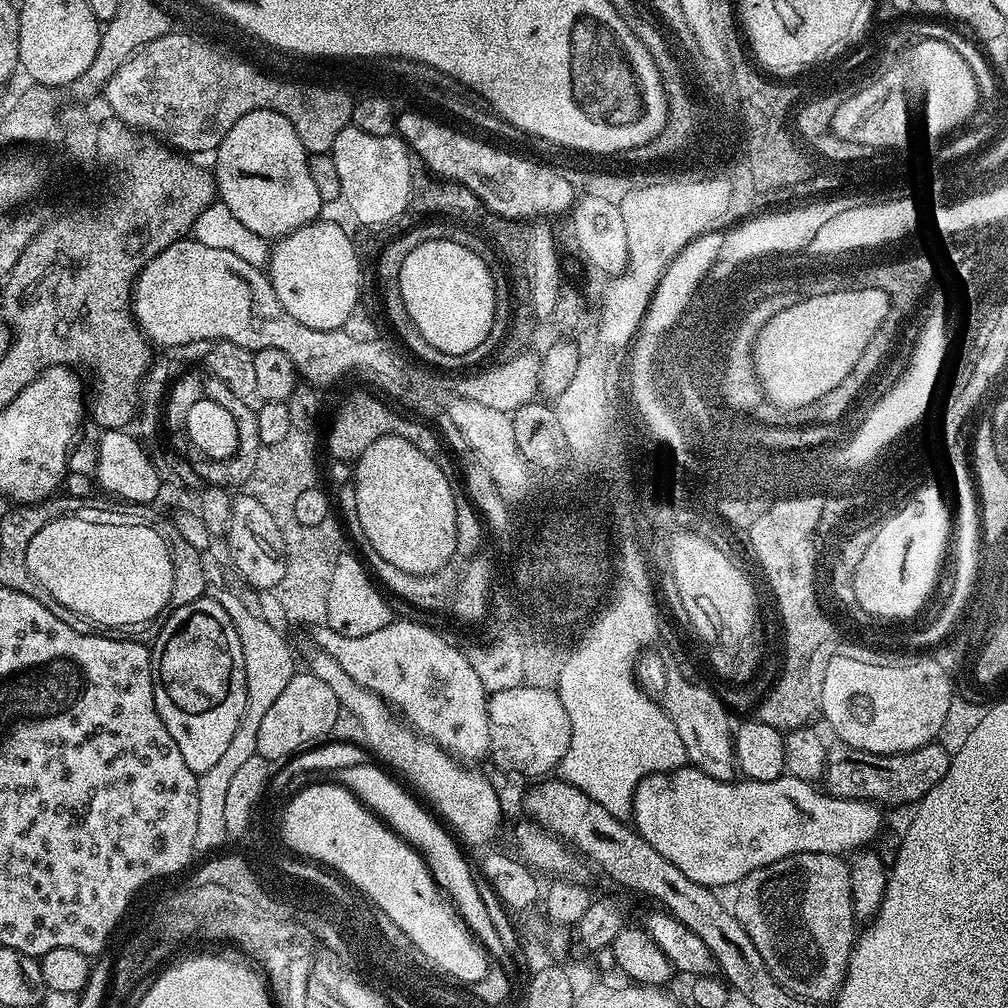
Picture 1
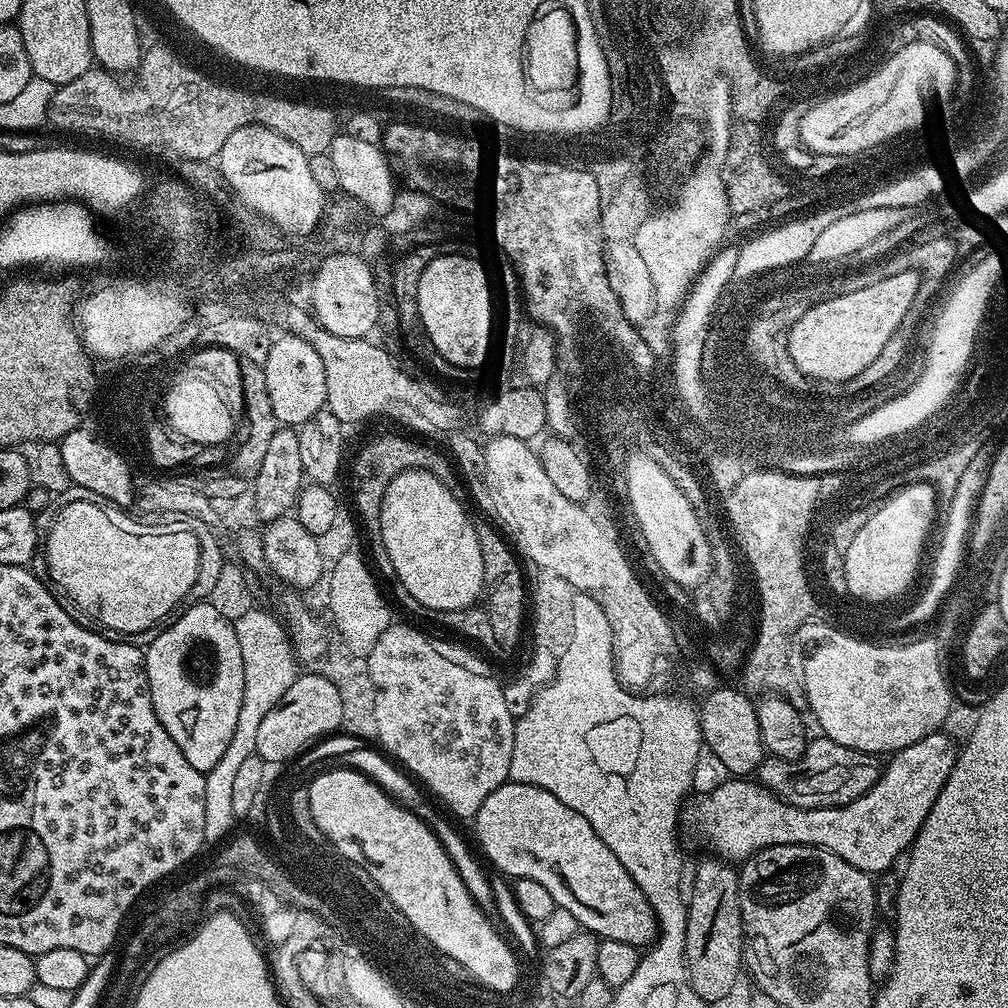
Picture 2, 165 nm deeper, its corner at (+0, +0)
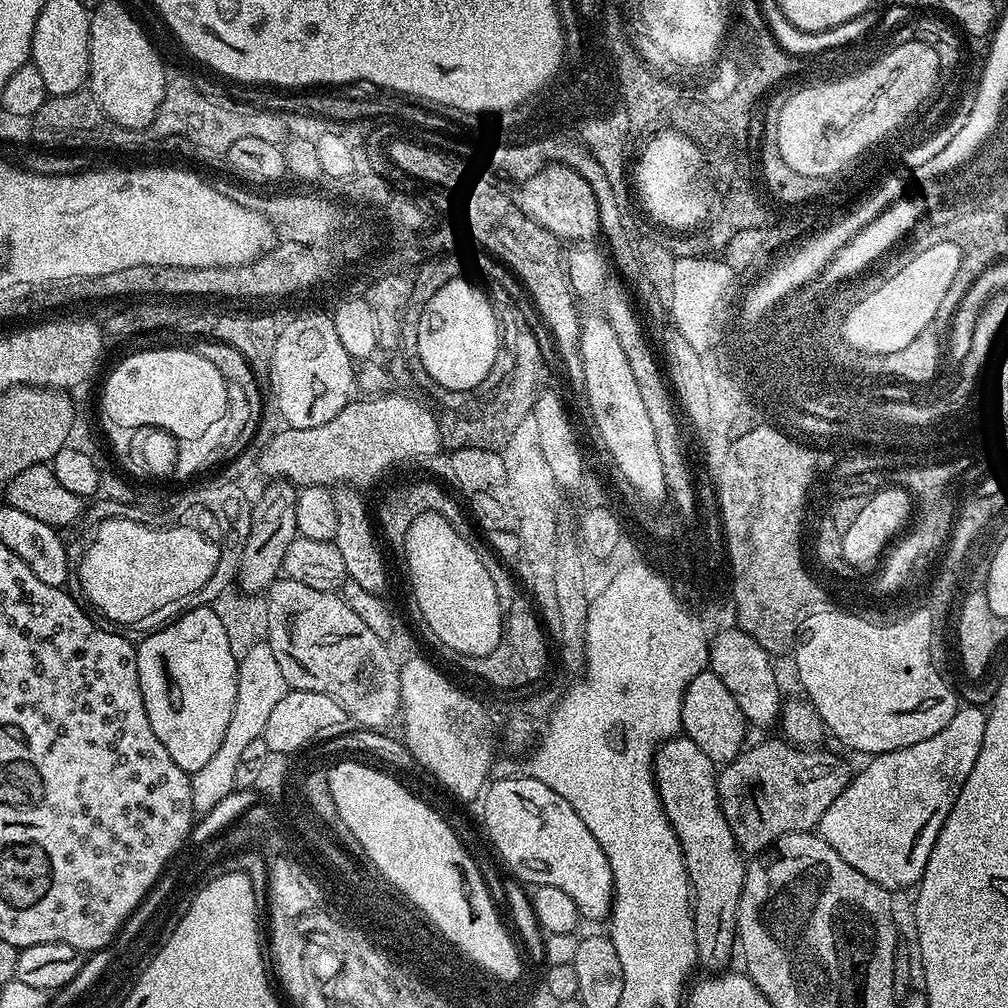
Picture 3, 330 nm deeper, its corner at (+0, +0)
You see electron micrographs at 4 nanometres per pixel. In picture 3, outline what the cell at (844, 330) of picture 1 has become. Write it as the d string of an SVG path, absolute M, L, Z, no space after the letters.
M940 241L922 253L913 254L908 268L895 278L884 278L873 292L866 293L856 305L853 303L846 314L847 338L857 344L857 353L870 351L878 358L892 357L910 346L937 313L946 290L959 272L961 255L960 244Z

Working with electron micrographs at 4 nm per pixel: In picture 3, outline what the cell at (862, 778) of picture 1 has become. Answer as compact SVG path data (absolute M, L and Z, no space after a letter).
M783 738L777 740L764 740L761 744L745 747L743 752L740 752L736 757L723 765L719 769L718 779L716 781L716 789L718 790L718 798L722 806L722 814L726 818L726 822L730 826L730 830L734 834L737 844L740 845L740 851L745 854L759 854L774 843L778 838L782 838L791 832L810 832L819 825L820 815L830 806L830 802L834 802L834 798L838 798L838 794L842 794L842 790L846 790L848 781L852 779L854 772L853 769L848 769L848 764L840 756L835 756L832 752L820 752L824 750L813 750L812 748L802 748L795 744L789 744Z

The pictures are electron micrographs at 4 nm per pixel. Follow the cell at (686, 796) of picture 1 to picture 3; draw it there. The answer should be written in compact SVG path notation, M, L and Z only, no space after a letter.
M960 706L957 707L954 718L950 718L950 722L942 730L938 730L938 734L926 738L923 742L914 742L914 746L906 746L902 750L890 750L889 752L878 752L871 757L872 760L865 766L861 772L857 771L852 779L848 781L846 790L842 790L842 794L838 794L838 798L834 798L834 802L830 802L830 806L820 815L818 825L818 835L826 841L830 846L834 846L834 850L838 850L838 855L845 862L850 862L850 866L854 866L854 870L858 870L862 874L866 874L866 878L870 878L870 882L878 882L878 886L895 890L895 888L908 888L920 883L922 874L926 870L926 862L930 858L930 850L934 850L934 842L938 838L938 834L942 830L942 826L946 822L946 818L950 814L950 810L954 806L954 802L958 798L958 794L962 790L962 786L966 782L966 778L970 778L970 770L974 770L974 762L978 762L978 750L982 750L982 734L986 734L986 722L988 721L988 713L980 706Z

